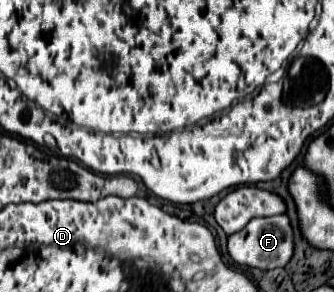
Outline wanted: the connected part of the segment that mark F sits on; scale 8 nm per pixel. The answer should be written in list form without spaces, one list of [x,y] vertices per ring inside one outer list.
[[[269,216],[269,218],[253,218],[245,230],[229,236],[229,254],[241,266],[251,266],[259,270],[273,270],[283,268],[295,250],[295,236],[293,226],[287,216]]]

